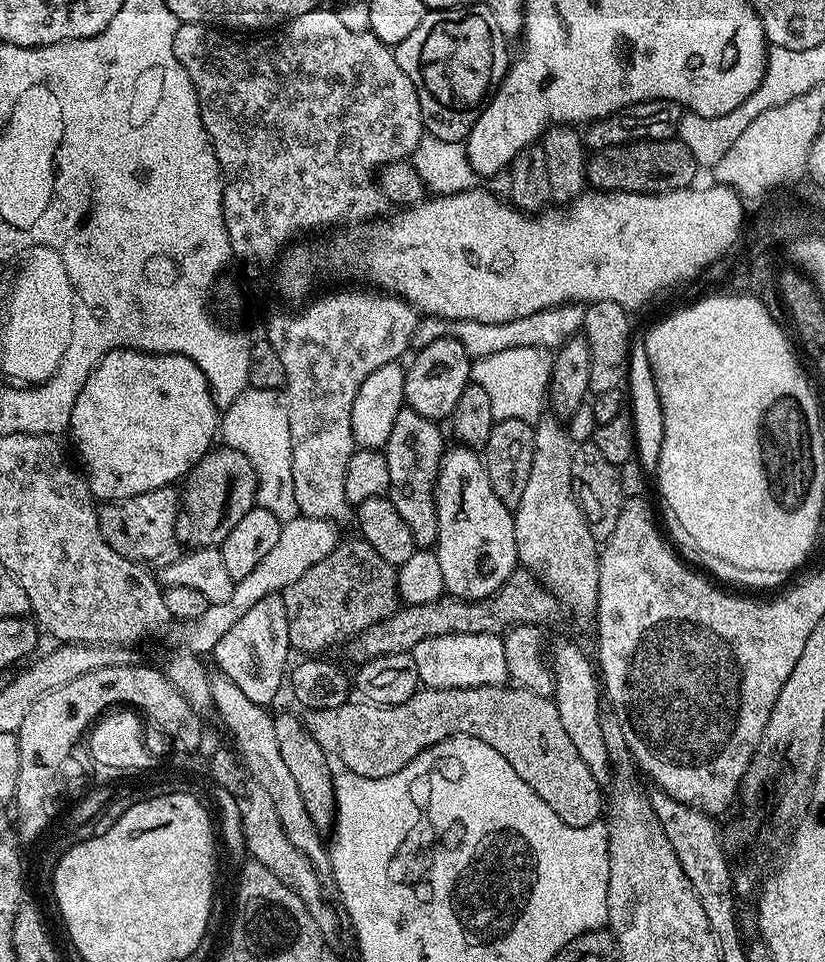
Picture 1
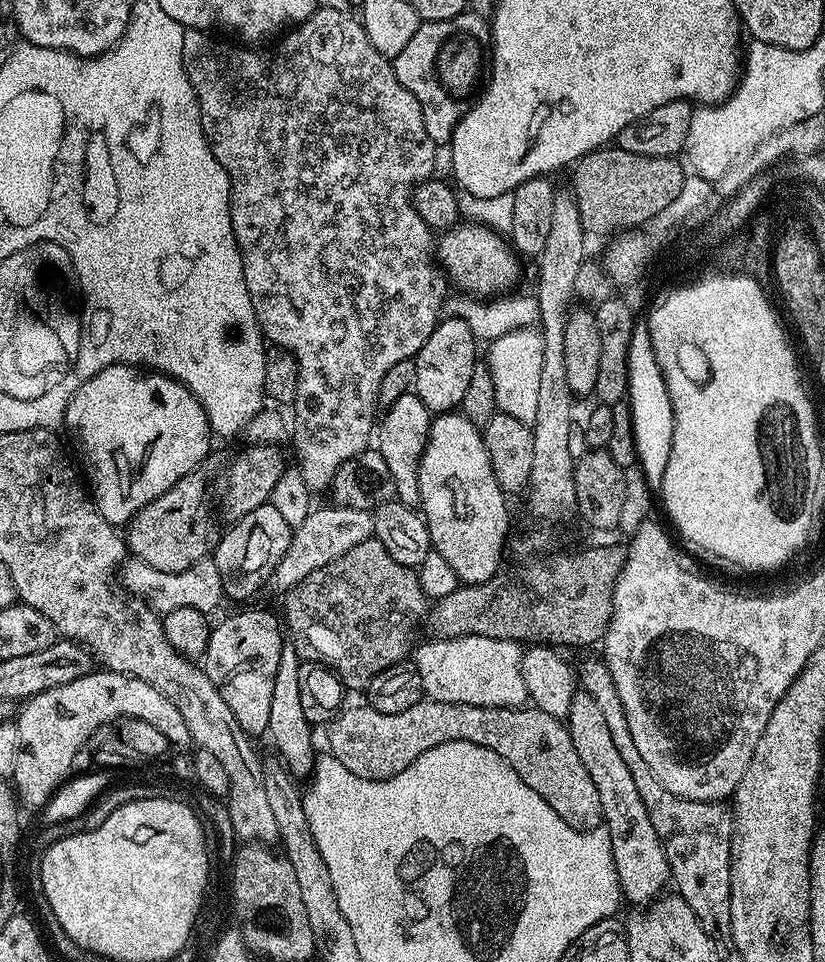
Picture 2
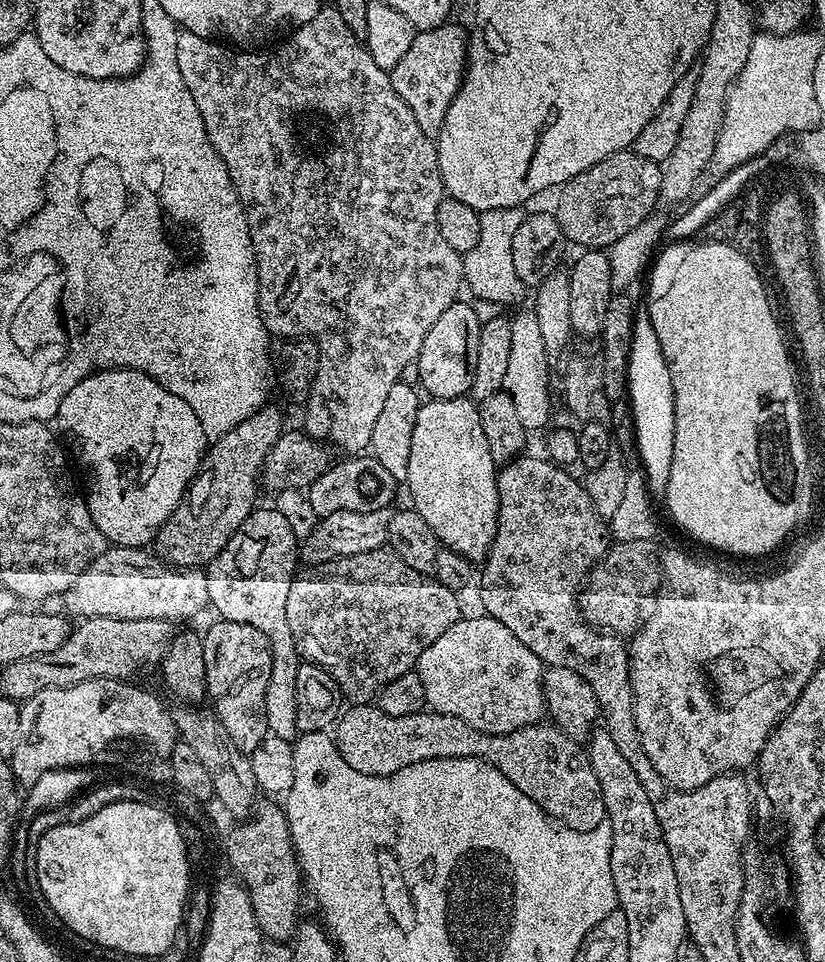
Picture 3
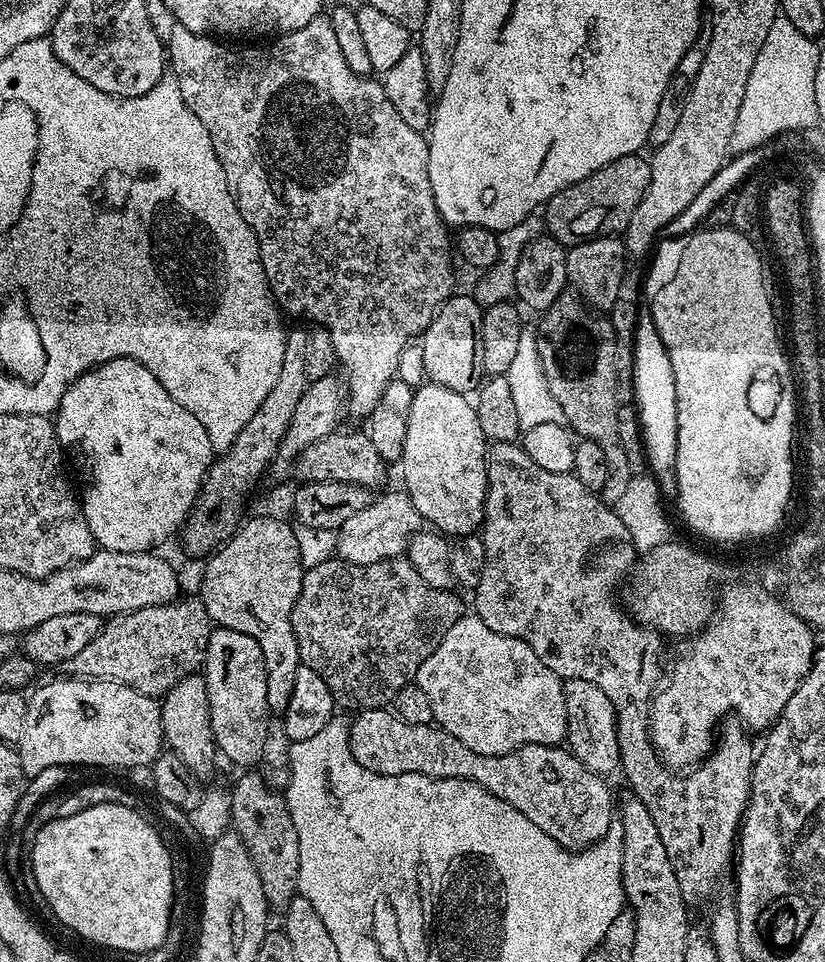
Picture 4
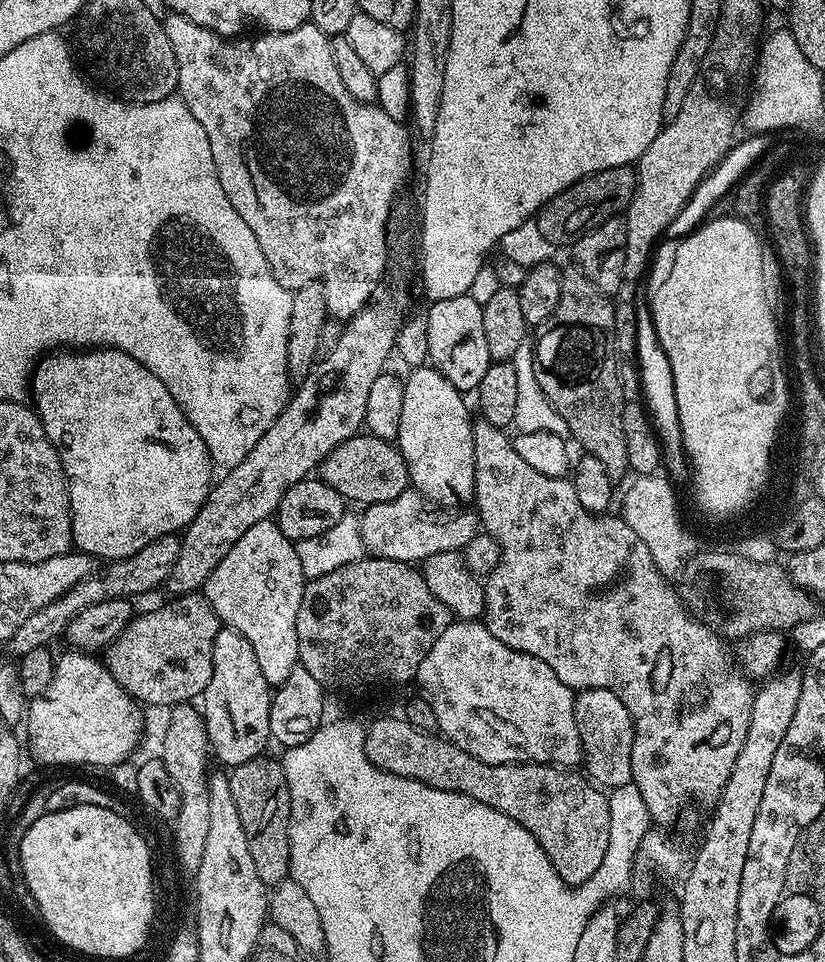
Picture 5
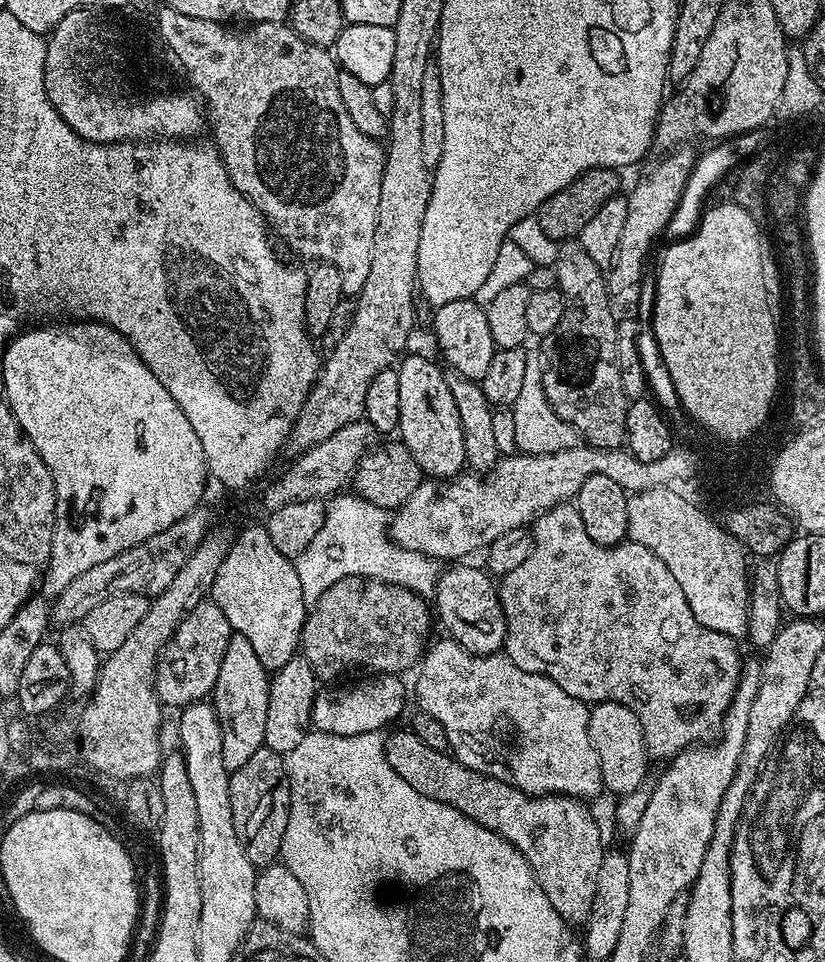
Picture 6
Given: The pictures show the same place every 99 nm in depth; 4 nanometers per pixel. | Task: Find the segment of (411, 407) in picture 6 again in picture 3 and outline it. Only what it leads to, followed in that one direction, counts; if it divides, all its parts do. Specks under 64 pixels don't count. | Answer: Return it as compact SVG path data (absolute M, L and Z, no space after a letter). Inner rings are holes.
M459 396L453 400L429 399L427 402L421 403L418 410L418 422L414 422L414 439L410 441L410 466L408 467L408 479L406 481L408 496L412 499L411 507L420 515L422 522L426 522L426 526L430 526L430 530L434 530L434 534L439 538L443 547L454 550L473 562L483 561L494 542L496 519L498 518L497 471L496 459L490 454L490 446L486 446L486 434L482 434L482 418L480 417L479 407L471 399Z

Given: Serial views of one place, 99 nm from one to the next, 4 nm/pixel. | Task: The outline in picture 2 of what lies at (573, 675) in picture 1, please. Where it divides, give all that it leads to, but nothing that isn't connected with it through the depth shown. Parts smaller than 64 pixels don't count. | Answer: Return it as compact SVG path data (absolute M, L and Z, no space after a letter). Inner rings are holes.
M578 690L574 694L566 727L574 742L574 750L578 750L578 758L582 758L582 766L586 766L586 774L590 774L594 787L598 789L598 802L602 802L604 815L602 824L610 834L614 879L620 884L623 899L636 904L632 906L647 906L667 889L664 887L669 887L670 873L654 822L650 822L650 814L646 814L646 802L642 802L642 794L638 794L634 786L634 777L630 775L626 761L614 747L606 717L588 692Z

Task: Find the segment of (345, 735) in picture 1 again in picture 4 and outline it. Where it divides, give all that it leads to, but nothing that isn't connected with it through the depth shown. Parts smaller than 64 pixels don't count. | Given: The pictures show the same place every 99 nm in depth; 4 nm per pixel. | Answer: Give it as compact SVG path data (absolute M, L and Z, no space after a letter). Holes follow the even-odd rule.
M365 708L355 713L356 721L348 724L350 734L350 754L354 754L354 762L374 774L397 776L398 774L426 774L434 778L463 778L475 780L486 790L490 790L498 798L510 802L514 810L522 810L538 830L546 830L554 842L569 850L580 850L585 846L595 845L602 840L614 823L614 796L608 793L605 781L595 772L586 770L582 762L567 747L554 744L527 744L516 748L505 756L483 756L470 750L470 746L462 746L454 734L435 723L415 724L398 718L396 713L383 708Z

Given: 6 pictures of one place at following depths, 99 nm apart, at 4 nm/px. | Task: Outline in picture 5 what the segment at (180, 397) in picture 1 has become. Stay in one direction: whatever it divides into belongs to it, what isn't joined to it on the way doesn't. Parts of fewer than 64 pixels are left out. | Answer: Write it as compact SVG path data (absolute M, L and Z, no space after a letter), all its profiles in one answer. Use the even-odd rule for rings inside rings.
M98 348L95 350L60 350L55 354L45 355L37 363L32 373L30 400L50 442L60 455L60 461L64 467L64 477L68 479L74 544L85 555L99 557L104 562L124 560L128 556L136 554L138 550L142 550L142 546L146 546L158 538L183 533L188 523L198 514L200 505L206 502L209 492L212 491L214 465L208 457L208 451L198 430L194 430L194 426L190 426L190 422L186 418L186 414L182 414L178 402L174 402L174 398L170 398L170 390L166 390L166 386L162 386L162 382L158 382L158 378L154 378L154 374L150 374L150 370L146 370L146 366L142 366L137 360L130 358L130 354L117 348Z

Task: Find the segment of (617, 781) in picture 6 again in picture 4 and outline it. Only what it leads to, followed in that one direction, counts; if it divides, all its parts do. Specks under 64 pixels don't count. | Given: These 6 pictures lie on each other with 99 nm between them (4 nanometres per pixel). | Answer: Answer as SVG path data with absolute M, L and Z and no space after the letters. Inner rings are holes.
M582 678L564 681L564 697L566 698L566 737L567 747L586 766L586 770L595 772L597 776L607 777L607 772L616 772L620 766L618 742L616 741L616 715L606 694L594 686L594 682L582 682Z

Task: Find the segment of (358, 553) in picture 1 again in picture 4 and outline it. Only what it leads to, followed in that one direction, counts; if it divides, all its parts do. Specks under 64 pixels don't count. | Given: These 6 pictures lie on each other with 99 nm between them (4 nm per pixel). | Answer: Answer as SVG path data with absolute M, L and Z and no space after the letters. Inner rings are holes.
M404 556L384 559L382 562L370 562L369 564L352 564L348 560L339 558L323 560L322 563L315 564L313 568L305 571L300 593L294 602L292 629L294 630L294 638L298 642L300 663L303 667L314 670L320 675L322 682L326 682L326 686L330 686L332 698L341 709L363 710L365 708L383 708L391 705L392 699L398 694L398 690L402 690L407 684L415 681L416 672L422 666L422 662L426 662L426 658L430 658L430 654L434 654L438 642L442 642L442 638L446 638L446 630L450 630L450 626L454 626L454 622L458 622L466 615L464 600L459 594L461 595L456 590L430 586L430 582L425 582L418 575L418 570L414 570L412 563Z

